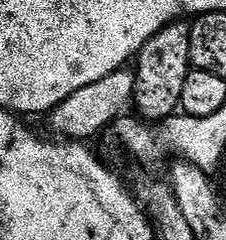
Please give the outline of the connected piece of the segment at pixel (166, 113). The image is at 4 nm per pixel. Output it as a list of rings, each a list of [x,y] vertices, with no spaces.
[[[176,22],[165,26],[139,51],[133,64],[135,73],[135,99],[133,108],[144,121],[168,120],[180,111],[181,94],[185,90],[185,78],[192,72],[189,58],[190,23]]]

